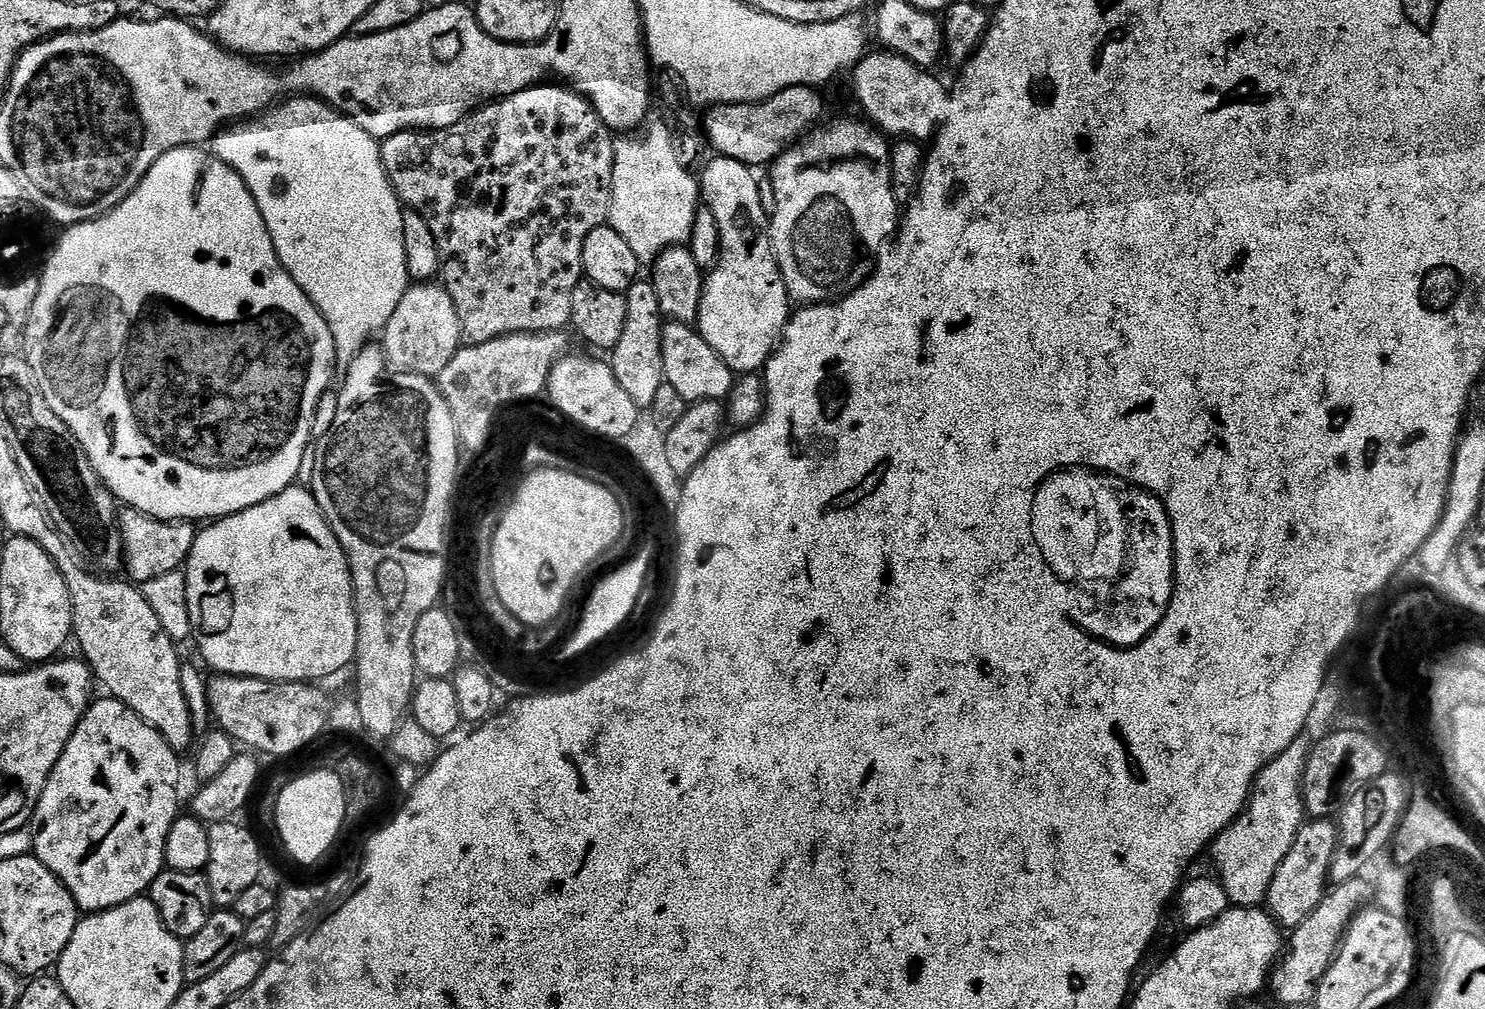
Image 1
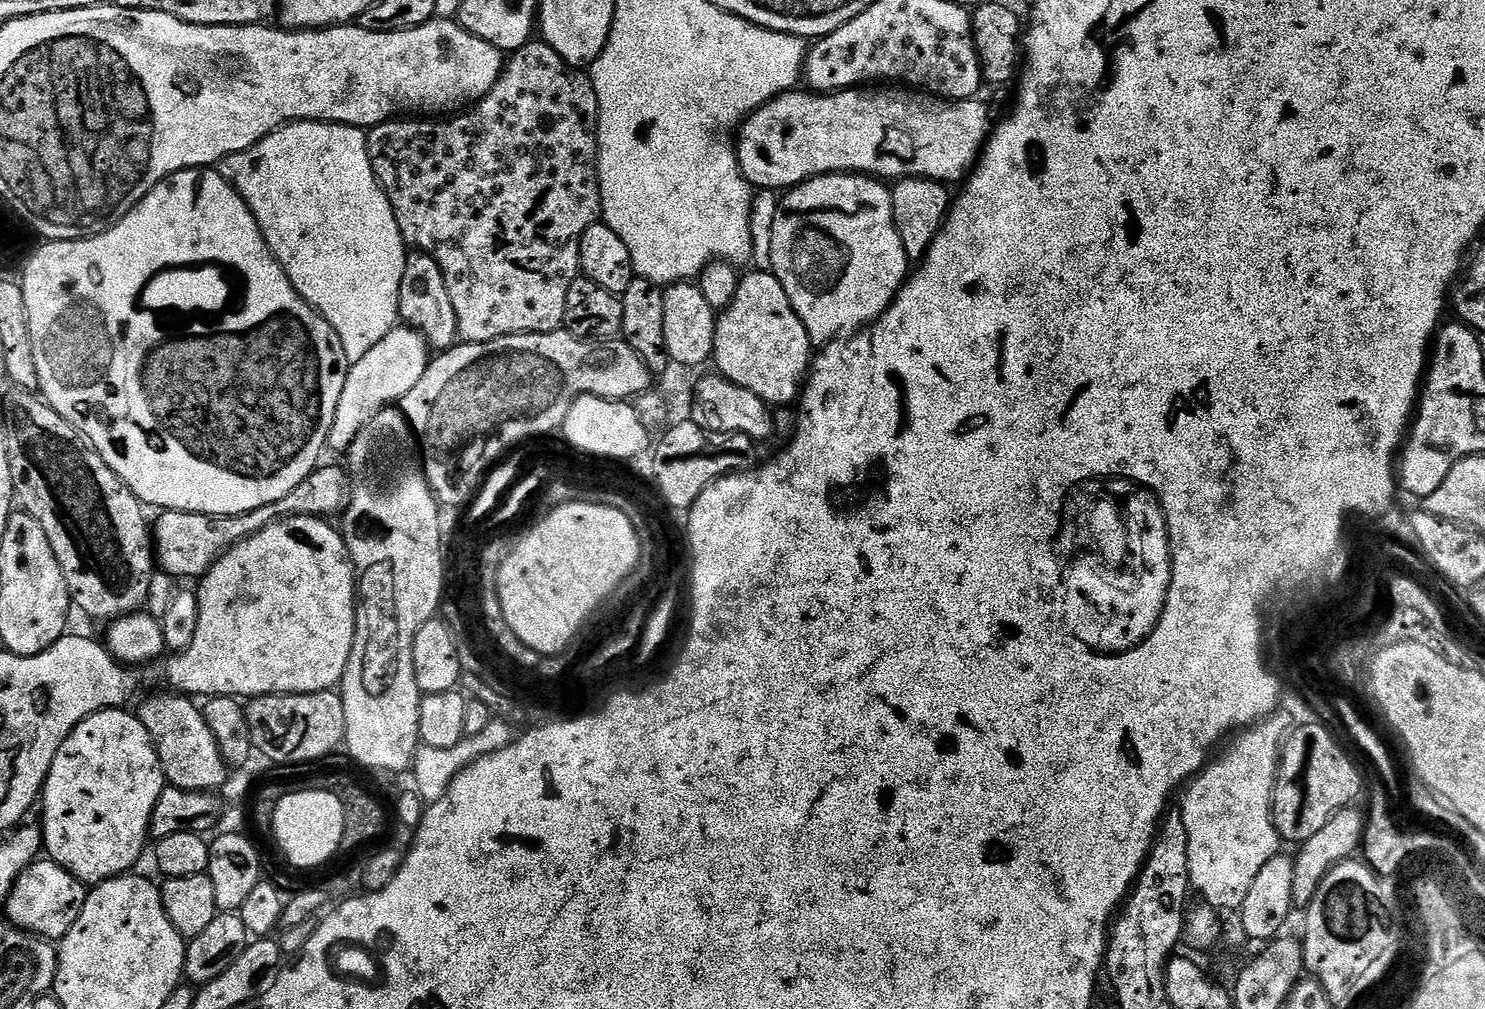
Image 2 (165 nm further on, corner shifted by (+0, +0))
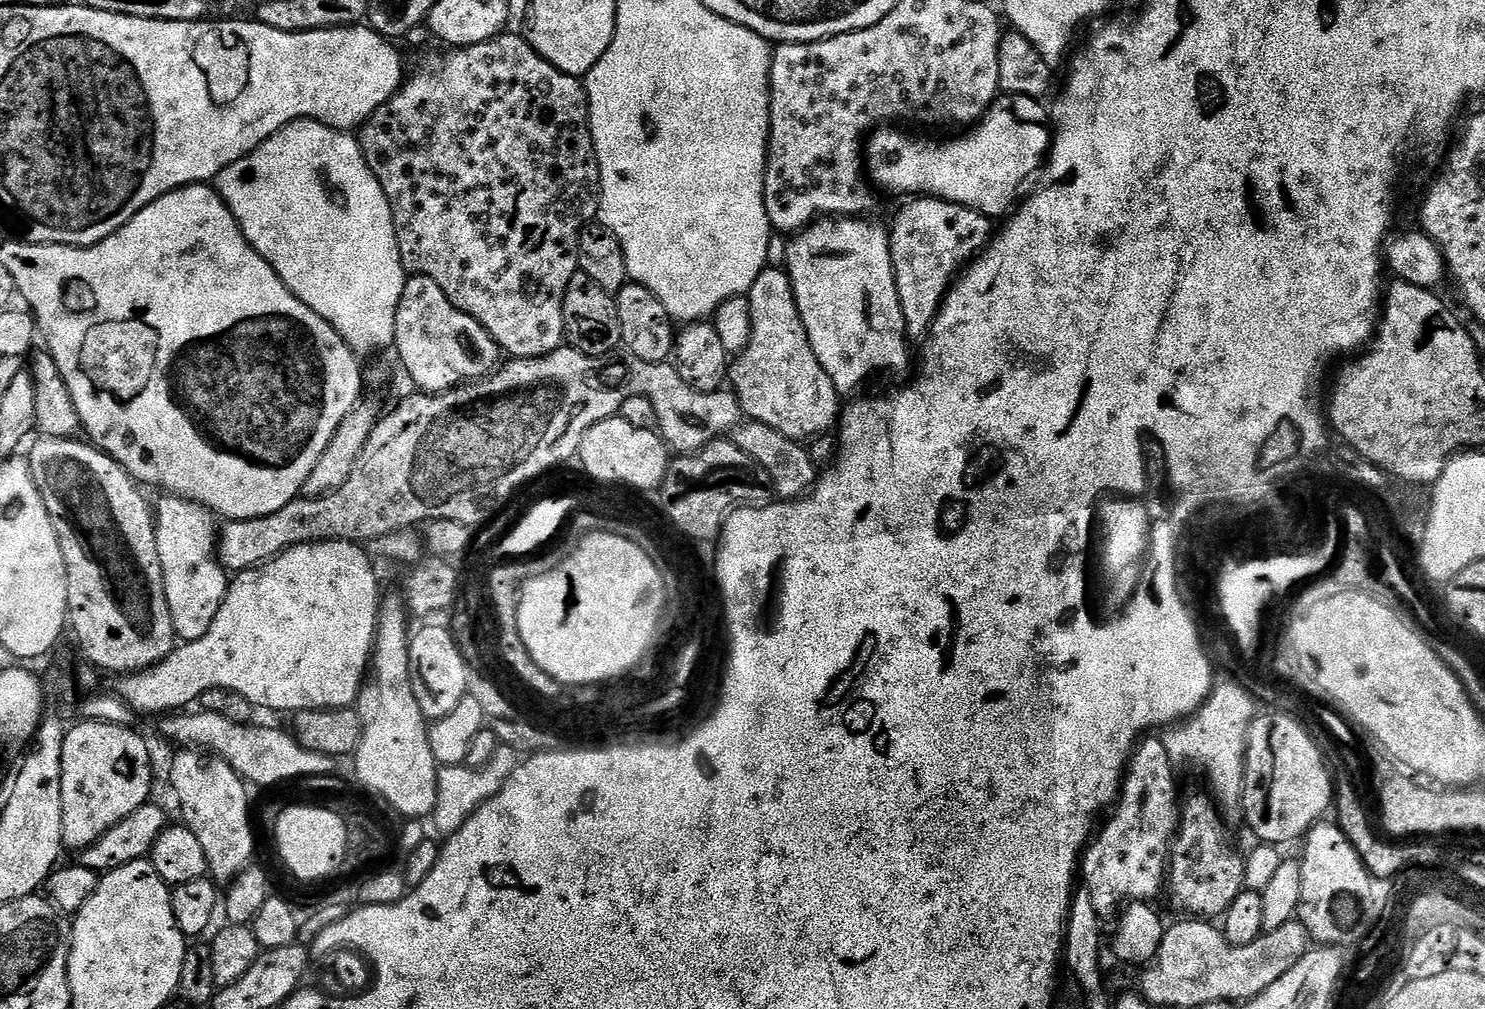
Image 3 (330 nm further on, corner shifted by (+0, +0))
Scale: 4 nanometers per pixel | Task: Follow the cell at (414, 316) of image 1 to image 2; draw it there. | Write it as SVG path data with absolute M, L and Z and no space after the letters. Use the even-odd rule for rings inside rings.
M407 326L392 328L374 350L362 354L362 358L349 367L346 386L342 386L342 398L338 398L338 410L330 426L327 447L340 454L347 453L354 438L379 412L403 400L418 382L422 382L429 359L430 349L422 333Z

